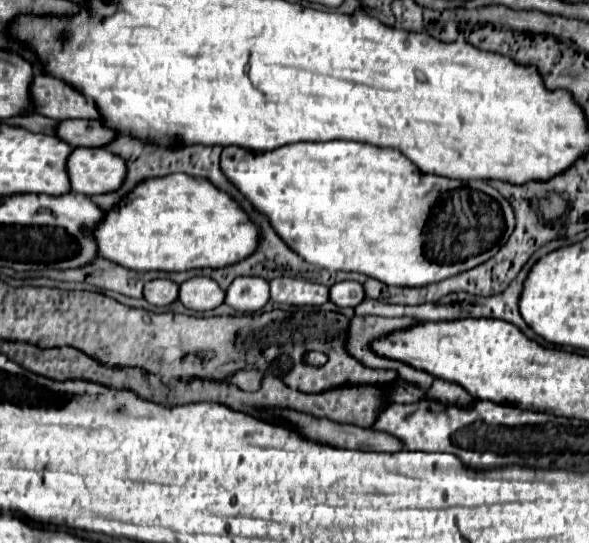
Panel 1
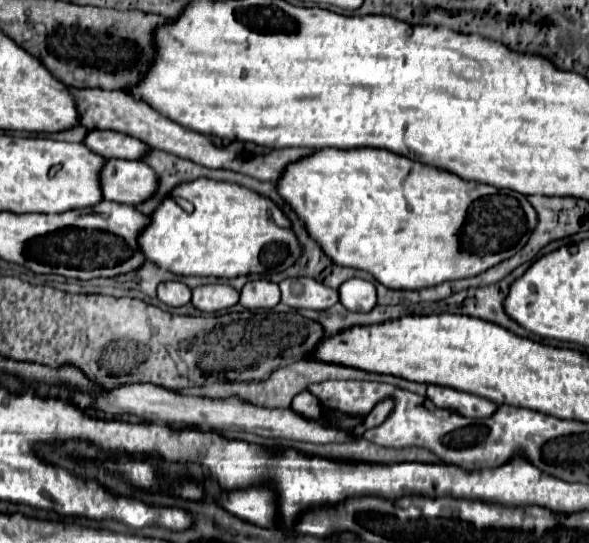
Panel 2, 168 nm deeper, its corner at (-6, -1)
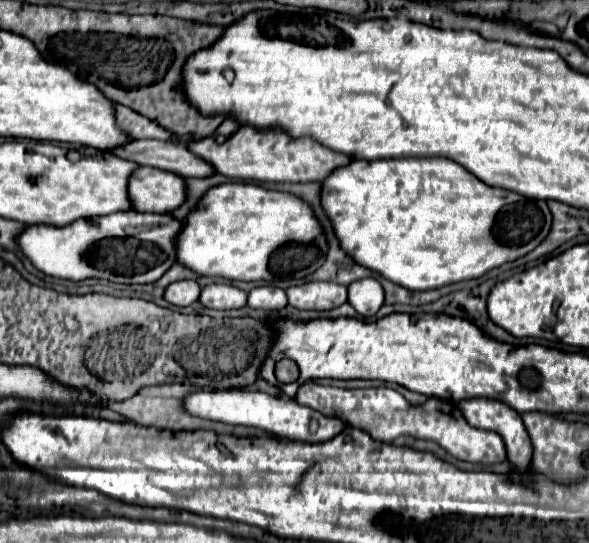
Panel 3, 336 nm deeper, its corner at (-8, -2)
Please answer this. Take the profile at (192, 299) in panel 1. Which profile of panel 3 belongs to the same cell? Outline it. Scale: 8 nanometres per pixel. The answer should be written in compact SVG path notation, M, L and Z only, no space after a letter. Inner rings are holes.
M209 284L203 288L199 300L205 308L231 310L231 308L243 308L247 304L247 294L231 284Z

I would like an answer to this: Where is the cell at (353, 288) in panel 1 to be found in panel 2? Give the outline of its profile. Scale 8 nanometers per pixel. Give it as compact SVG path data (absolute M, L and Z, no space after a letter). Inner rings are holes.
M349 279L339 287L339 299L349 311L371 311L375 307L377 295L373 283L365 279Z

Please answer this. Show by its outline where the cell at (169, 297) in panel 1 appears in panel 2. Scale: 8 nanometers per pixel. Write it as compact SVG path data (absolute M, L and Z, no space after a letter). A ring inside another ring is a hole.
M165 281L157 287L157 299L169 307L181 307L191 301L191 289L181 281Z

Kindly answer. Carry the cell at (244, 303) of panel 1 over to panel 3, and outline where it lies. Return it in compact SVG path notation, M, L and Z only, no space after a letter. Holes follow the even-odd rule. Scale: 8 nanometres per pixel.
M259 286L249 292L247 306L263 308L263 310L281 310L287 306L287 294L285 290L275 286Z

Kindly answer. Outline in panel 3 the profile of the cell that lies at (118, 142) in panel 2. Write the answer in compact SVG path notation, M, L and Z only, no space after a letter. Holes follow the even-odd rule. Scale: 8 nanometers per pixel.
M133 140L113 150L113 154L133 160L141 166L155 166L175 172L185 178L207 178L215 174L215 168L203 158L189 152L185 142L161 142L161 140Z

